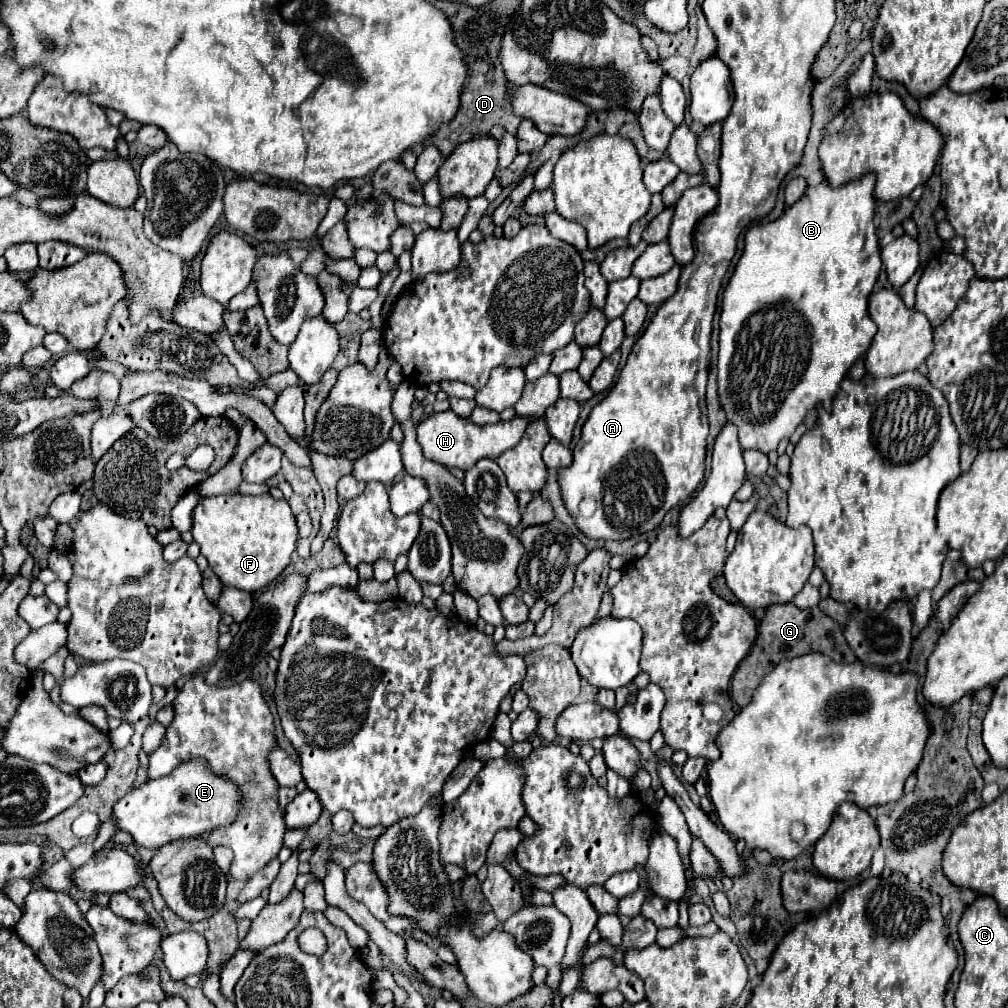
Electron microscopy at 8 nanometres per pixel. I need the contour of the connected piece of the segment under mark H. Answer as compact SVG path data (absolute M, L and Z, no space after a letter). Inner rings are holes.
M448 410L448 412L440 412L440 414L430 414L428 418L424 418L416 428L416 440L418 440L426 460L438 462L446 468L468 470L480 458L498 458L502 452L514 448L518 444L518 440L522 438L526 424L528 424L526 418L514 416L508 422L500 420L498 424L476 426L470 420L462 420L452 410Z

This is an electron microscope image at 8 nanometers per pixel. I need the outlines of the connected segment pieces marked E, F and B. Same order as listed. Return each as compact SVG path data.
M192 758L174 768L168 776L148 780L130 790L128 796L114 806L114 820L118 830L132 834L138 846L158 850L164 844L184 838L200 838L210 834L214 828L234 824L242 802L244 798L232 780L210 770L206 760Z
M222 494L222 496L206 496L202 504L198 504L198 508L194 510L192 536L194 542L200 546L200 554L206 556L208 566L226 588L238 588L252 594L268 586L270 582L278 580L282 572L290 566L290 556L296 550L298 542L298 528L286 500L274 500L270 494L260 496Z
M864 174L852 182L846 182L838 188L832 188L830 182L824 178L818 186L806 188L800 202L786 208L784 214L768 224L756 224L746 232L744 240L744 254L736 264L734 276L730 278L724 294L722 294L722 312L720 312L720 356L718 356L718 396L720 404L726 412L726 418L738 426L740 446L744 450L754 448L764 454L770 450L776 450L778 442L782 438L790 438L796 426L804 420L806 412L816 408L824 398L834 396L838 392L838 386L842 378L848 374L850 366L868 350L874 334L876 334L876 322L870 318L868 312L868 298L872 294L872 288L878 280L882 258L880 258L880 244L874 228L874 214L876 214L876 198L874 198L874 174Z

